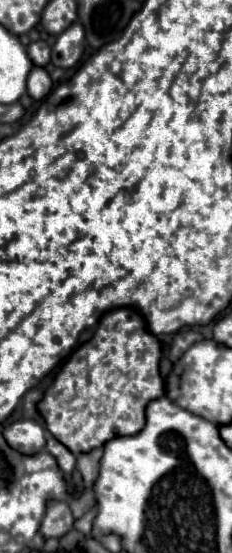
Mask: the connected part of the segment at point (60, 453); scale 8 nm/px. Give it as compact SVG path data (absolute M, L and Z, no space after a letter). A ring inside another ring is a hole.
M51 437L47 441L47 451L57 459L59 467L63 469L63 473L71 475L71 471L75 469L75 455L67 447L63 447L63 443L59 443L55 437Z

